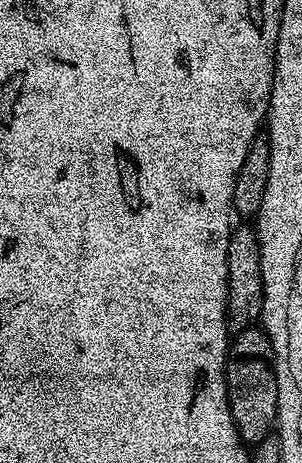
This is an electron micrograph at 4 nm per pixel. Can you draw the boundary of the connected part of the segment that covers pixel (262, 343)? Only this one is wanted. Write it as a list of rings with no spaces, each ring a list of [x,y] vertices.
[[[262,327],[247,328],[229,344],[227,358],[227,401],[235,428],[244,445],[254,446],[268,439],[276,431],[279,405],[280,373],[276,372],[271,357],[271,339]]]

